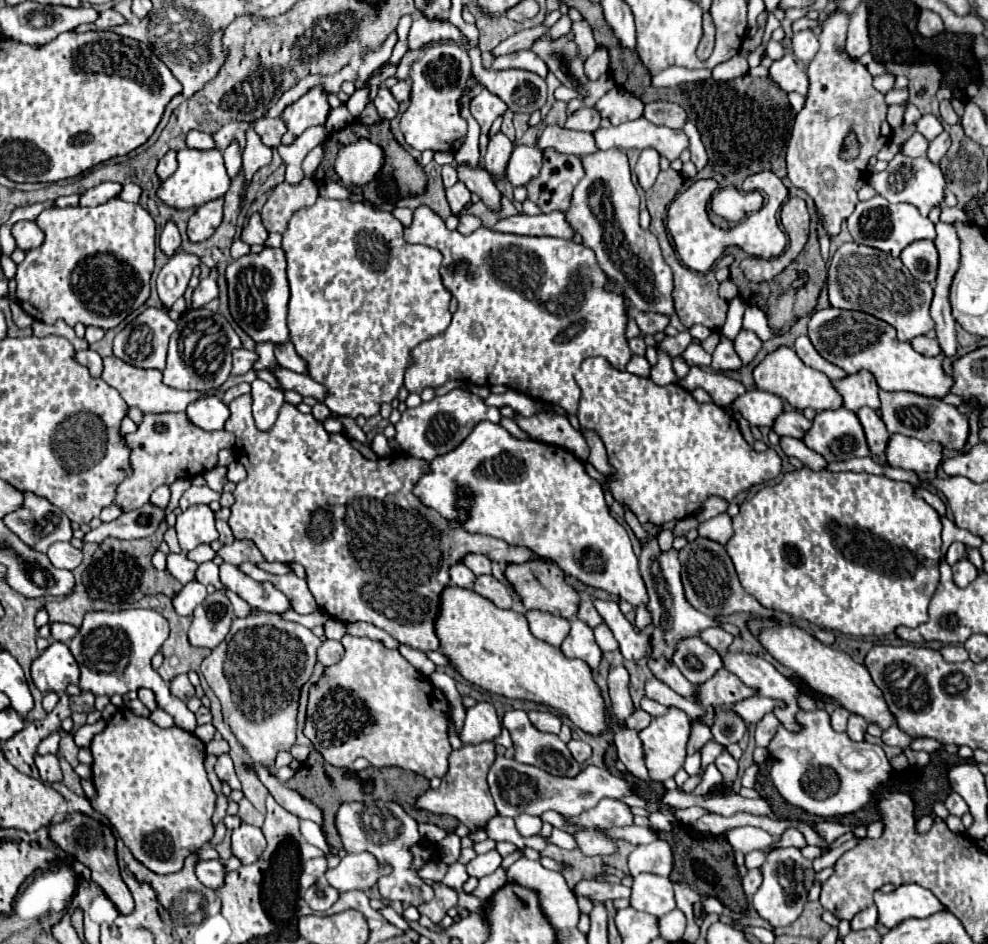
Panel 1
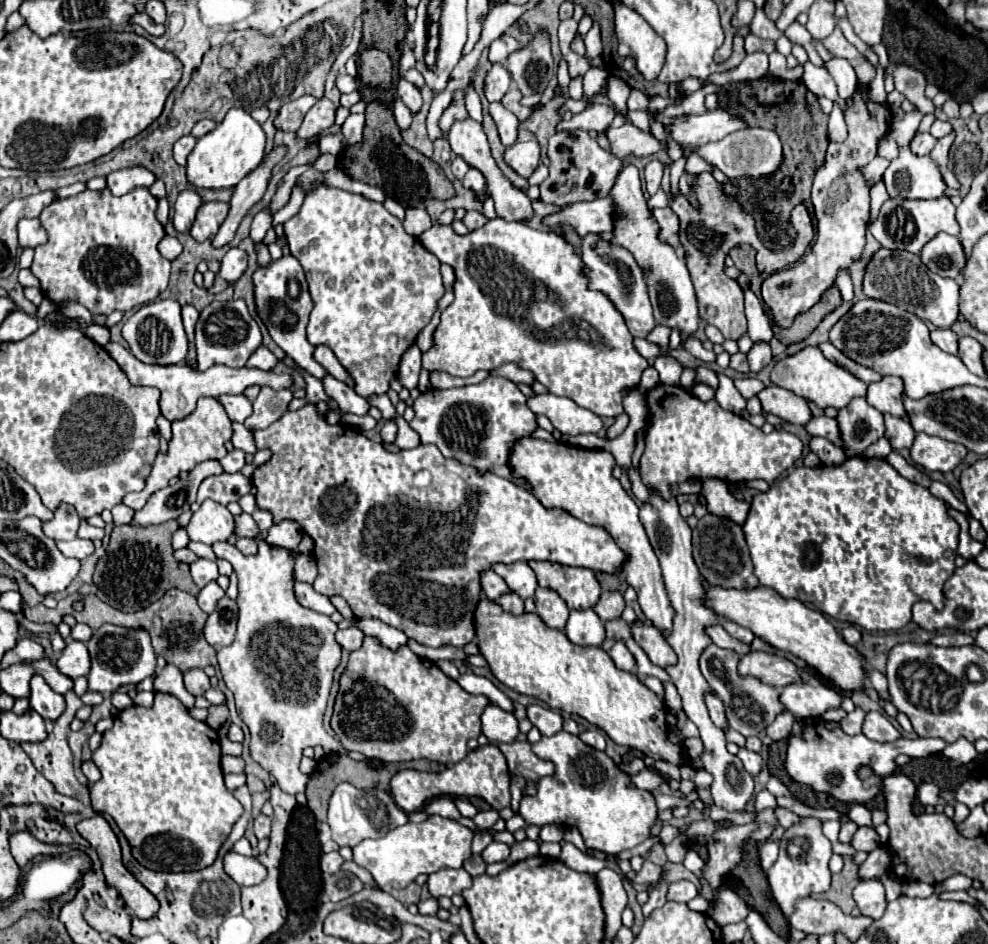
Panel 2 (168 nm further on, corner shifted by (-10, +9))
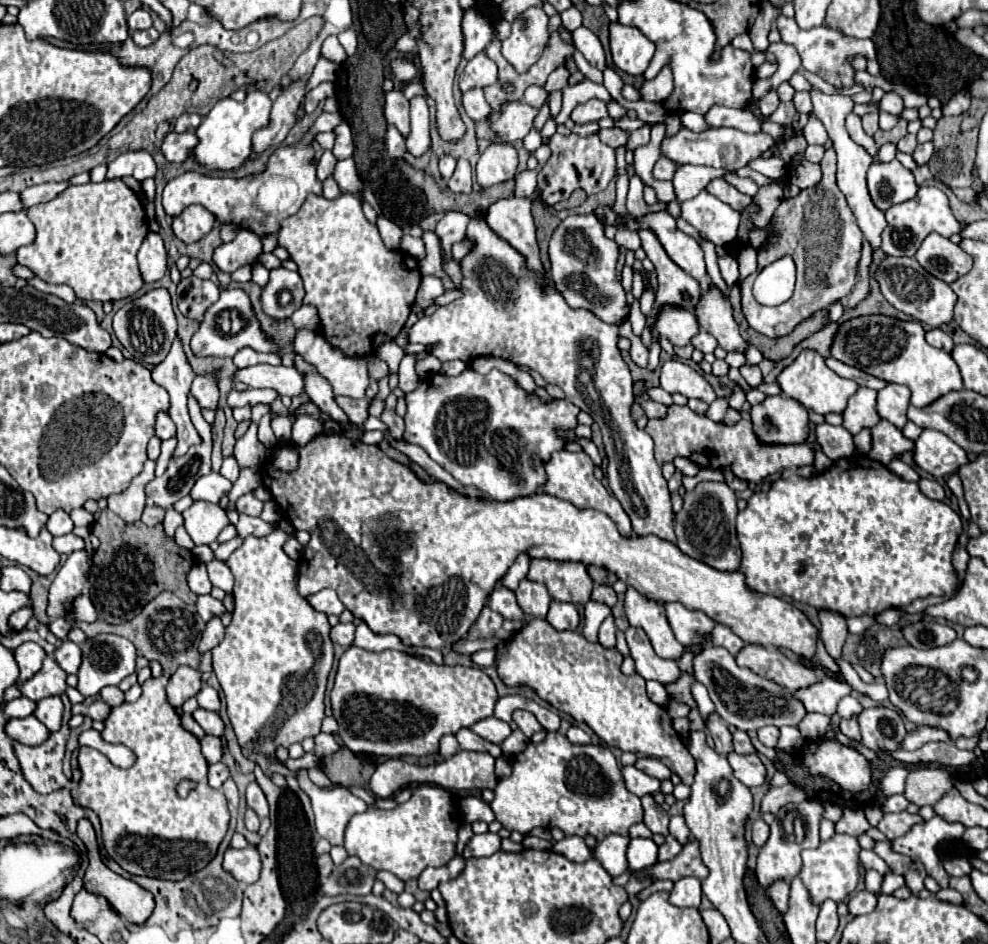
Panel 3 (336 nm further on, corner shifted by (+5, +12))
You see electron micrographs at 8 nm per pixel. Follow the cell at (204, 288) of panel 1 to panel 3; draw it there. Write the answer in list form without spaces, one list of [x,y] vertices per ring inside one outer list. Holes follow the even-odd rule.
[[[239,231],[231,243],[223,243],[215,249],[213,261],[221,271],[233,273],[243,263],[257,263],[261,251],[261,239],[257,239],[253,231]]]

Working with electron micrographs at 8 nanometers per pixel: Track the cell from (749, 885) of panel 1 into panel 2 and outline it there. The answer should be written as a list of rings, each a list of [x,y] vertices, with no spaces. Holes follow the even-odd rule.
[[[768,840],[762,848],[760,848],[760,864],[762,870],[766,872],[778,858],[778,840]]]

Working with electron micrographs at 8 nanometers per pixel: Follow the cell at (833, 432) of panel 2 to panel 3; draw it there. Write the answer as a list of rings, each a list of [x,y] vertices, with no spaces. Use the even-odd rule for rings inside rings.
[[[821,423],[815,427],[815,437],[817,437],[817,443],[821,445],[821,451],[833,461],[841,457],[849,457],[855,451],[853,435],[843,427]]]

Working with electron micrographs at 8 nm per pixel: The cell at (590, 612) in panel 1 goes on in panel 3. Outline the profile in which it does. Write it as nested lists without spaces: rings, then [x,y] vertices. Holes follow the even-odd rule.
[[[595,585],[593,593],[591,593],[591,601],[605,603],[605,605],[613,607],[617,603],[617,595],[615,595],[615,591],[609,585]]]

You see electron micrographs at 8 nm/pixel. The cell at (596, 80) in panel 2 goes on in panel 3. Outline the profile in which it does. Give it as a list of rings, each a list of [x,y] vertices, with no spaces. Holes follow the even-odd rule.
[[[583,79],[583,81],[577,81],[577,83],[567,83],[565,89],[563,89],[563,109],[561,113],[555,117],[555,121],[561,125],[569,119],[573,107],[577,107],[579,103],[585,103],[589,99],[601,99],[601,101],[609,101],[611,95],[605,91],[603,85],[597,85],[589,79]]]

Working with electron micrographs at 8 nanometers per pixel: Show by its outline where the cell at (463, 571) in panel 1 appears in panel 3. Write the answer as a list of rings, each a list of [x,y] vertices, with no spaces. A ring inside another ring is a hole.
[[[495,587],[489,595],[489,607],[495,609],[497,613],[501,613],[505,619],[511,619],[515,623],[525,621],[523,619],[523,611],[519,609],[517,601],[515,601],[515,593],[509,591],[507,587]]]

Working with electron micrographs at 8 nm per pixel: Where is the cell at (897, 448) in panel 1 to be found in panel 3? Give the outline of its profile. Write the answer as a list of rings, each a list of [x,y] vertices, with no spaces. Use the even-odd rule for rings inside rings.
[[[923,429],[913,447],[913,461],[933,477],[945,477],[965,465],[967,453],[955,445],[947,435]]]

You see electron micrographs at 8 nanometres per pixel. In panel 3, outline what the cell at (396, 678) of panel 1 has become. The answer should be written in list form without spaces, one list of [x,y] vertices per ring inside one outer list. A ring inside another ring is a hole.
[[[351,645],[339,659],[335,685],[331,689],[331,709],[339,723],[339,737],[353,753],[369,753],[381,757],[415,757],[439,753],[439,739],[447,733],[457,733],[461,727],[491,717],[497,701],[493,681],[475,667],[433,665],[423,659],[409,657],[401,651],[371,653]]]

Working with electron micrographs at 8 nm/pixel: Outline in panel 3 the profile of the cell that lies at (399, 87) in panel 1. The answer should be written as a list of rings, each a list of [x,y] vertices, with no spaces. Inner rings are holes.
[[[391,89],[385,93],[385,117],[387,123],[395,125],[403,137],[409,135],[409,101],[403,91]]]

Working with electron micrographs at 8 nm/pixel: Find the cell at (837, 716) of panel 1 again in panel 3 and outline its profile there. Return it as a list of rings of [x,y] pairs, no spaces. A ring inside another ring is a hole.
[[[853,715],[853,717],[849,717],[849,719],[841,719],[841,723],[839,723],[839,729],[847,735],[847,737],[851,737],[851,739],[861,739],[859,737],[859,727],[857,727],[857,717]]]

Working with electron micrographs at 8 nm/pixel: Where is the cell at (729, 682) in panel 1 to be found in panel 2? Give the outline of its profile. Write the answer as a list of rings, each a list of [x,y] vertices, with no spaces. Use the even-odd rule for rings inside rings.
[[[752,650],[746,656],[742,656],[738,670],[744,676],[746,674],[756,676],[762,682],[776,686],[776,688],[784,688],[788,684],[802,680],[796,664],[790,662],[784,654],[776,654],[776,652]]]

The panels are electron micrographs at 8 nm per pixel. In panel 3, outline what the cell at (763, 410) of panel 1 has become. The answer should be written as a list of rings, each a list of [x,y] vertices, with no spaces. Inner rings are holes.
[[[783,395],[765,397],[763,403],[753,405],[751,421],[755,427],[755,435],[765,443],[803,443],[809,433],[807,409],[799,401],[783,397]]]

